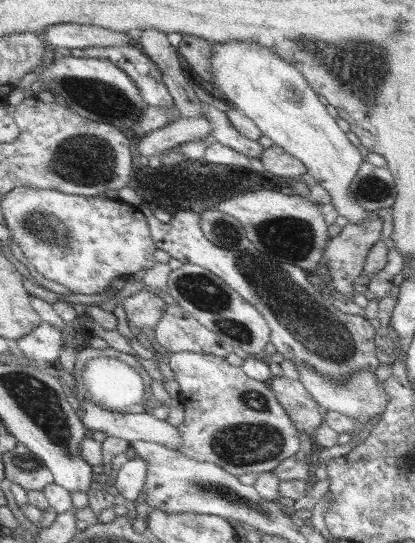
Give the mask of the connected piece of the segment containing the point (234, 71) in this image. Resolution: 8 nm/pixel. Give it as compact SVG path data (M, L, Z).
M211 43L211 75L212 83L221 91L221 95L227 99L228 104L245 117L253 120L253 123L261 130L262 135L269 137L274 145L286 151L289 155L299 159L307 168L309 175L332 197L331 204L351 223L362 222L369 211L363 209L350 194L350 187L359 166L364 162L359 149L351 144L347 135L328 112L326 105L319 101L319 94L313 91L304 75L299 73L288 61L275 53L271 53L267 47L261 47L257 43Z

